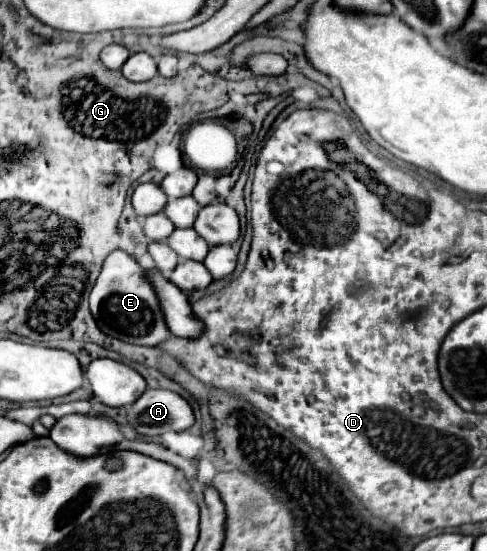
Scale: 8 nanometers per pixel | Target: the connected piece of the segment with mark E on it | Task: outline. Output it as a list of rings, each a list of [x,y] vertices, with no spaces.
[[[115,250],[111,252],[105,262],[103,270],[91,290],[91,314],[103,330],[103,334],[129,342],[129,344],[141,344],[141,346],[157,346],[159,342],[169,338],[169,328],[163,320],[157,296],[147,280],[147,270],[141,268],[133,256],[127,252]]]

